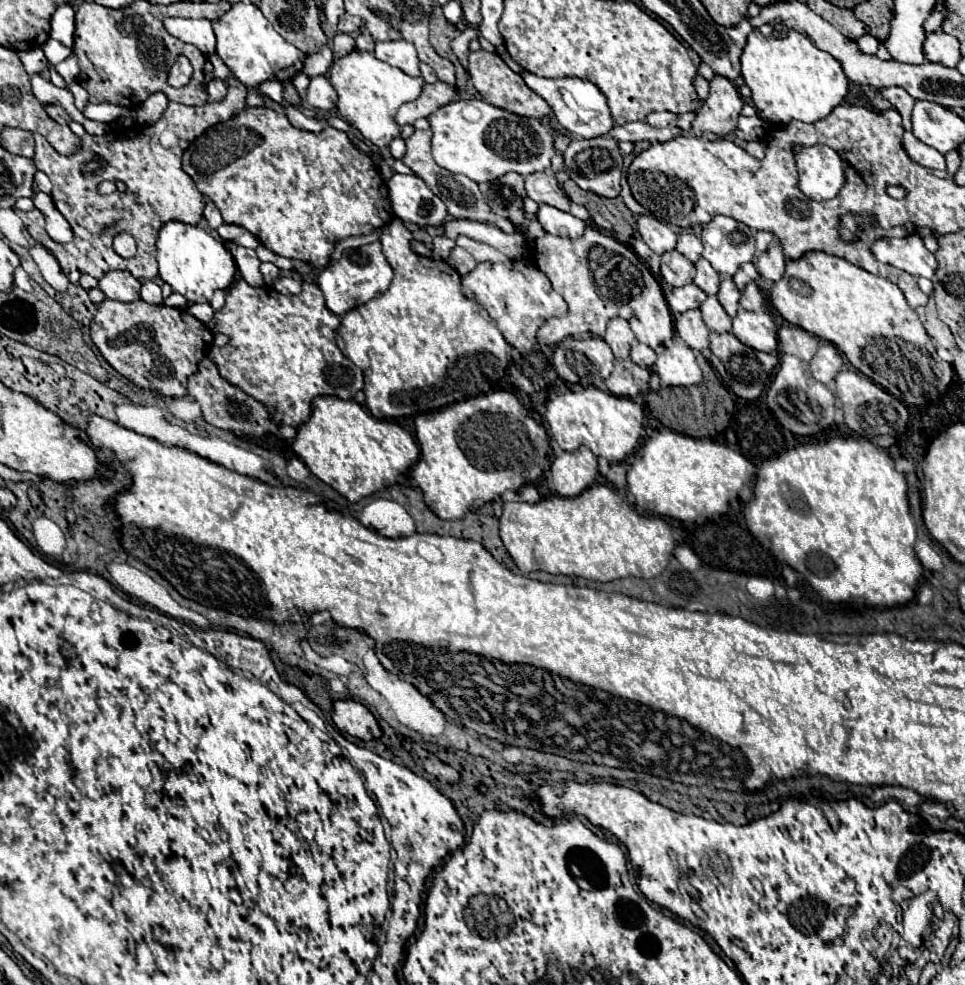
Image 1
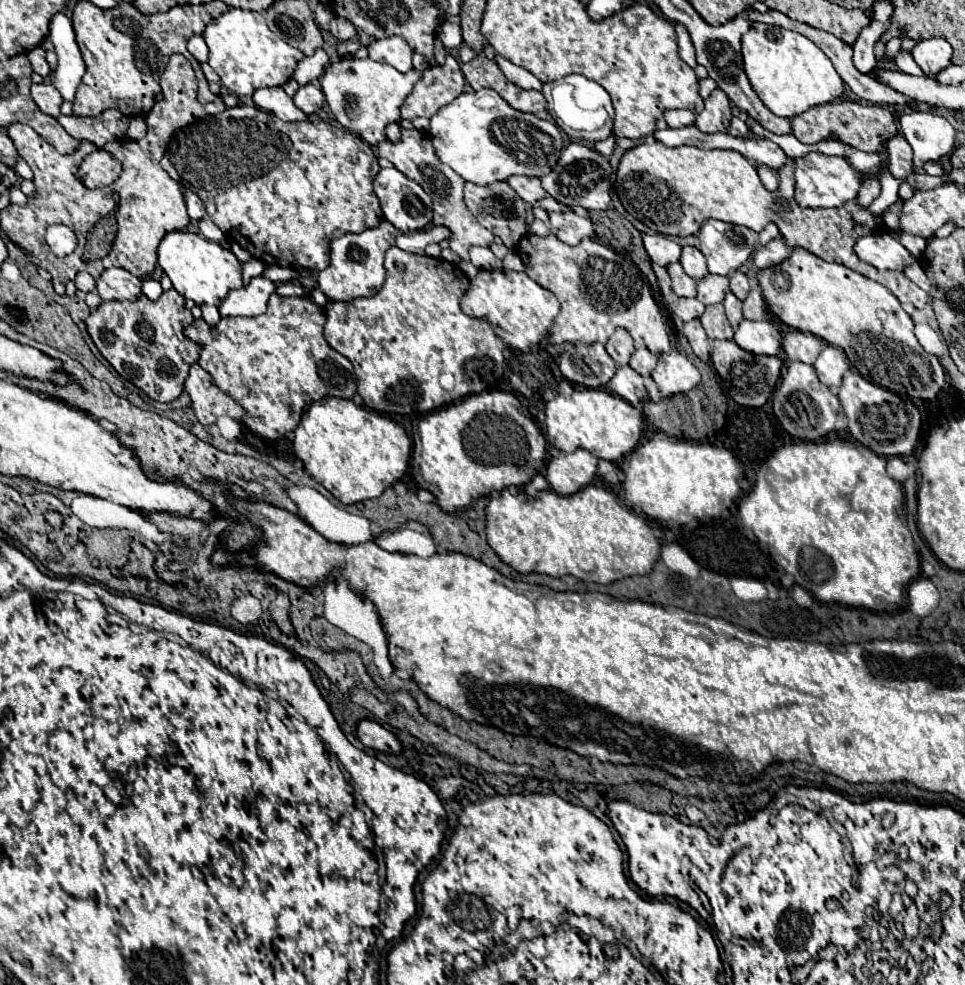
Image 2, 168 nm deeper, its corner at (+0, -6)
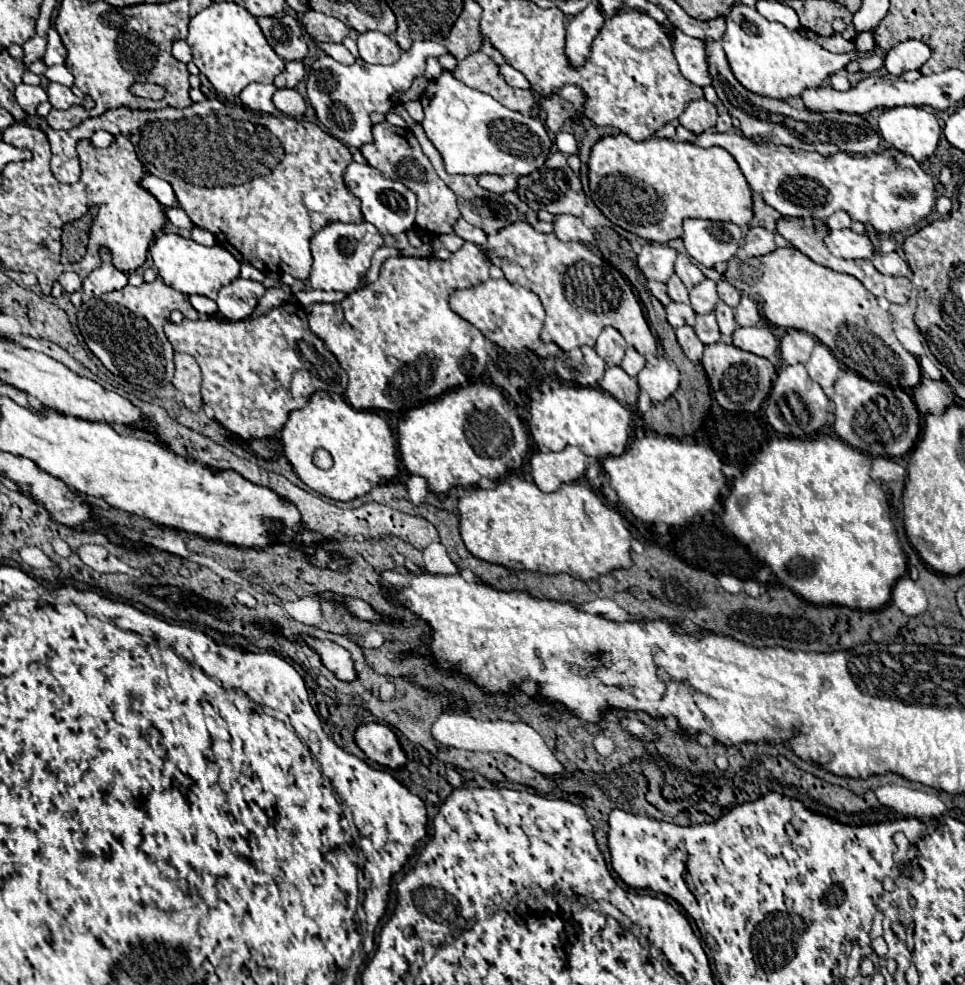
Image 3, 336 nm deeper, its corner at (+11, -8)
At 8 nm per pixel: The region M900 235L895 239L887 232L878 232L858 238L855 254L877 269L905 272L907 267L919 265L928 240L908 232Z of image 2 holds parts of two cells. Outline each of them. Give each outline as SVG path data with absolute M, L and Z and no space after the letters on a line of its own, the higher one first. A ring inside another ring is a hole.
M887 232L858 238L854 248L859 259L880 270L905 272L907 267L919 265L919 259Z
M902 232L900 235L900 243L904 245L907 250L915 256L915 258L919 259L923 252L925 252L925 248L927 248L928 240L923 237L918 237L918 235L912 235L908 232Z

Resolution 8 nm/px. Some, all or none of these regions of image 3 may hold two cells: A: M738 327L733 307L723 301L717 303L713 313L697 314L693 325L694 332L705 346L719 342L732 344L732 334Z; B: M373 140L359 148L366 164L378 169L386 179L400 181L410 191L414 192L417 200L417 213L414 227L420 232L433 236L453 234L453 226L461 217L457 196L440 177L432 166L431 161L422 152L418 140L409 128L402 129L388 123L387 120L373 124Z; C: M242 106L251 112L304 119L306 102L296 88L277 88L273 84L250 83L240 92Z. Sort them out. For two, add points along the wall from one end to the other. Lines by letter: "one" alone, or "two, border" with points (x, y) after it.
A: two, border (713, 311), (718, 326), (721, 341)
B: one
C: two, border (277, 88), (273, 92), (271, 100), (272, 104), (282, 114)

